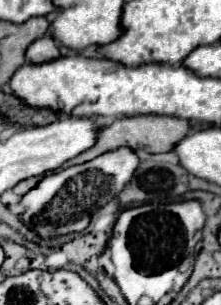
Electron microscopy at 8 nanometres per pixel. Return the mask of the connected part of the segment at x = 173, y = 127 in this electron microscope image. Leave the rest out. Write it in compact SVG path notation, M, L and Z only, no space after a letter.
M139 115L139 117L123 117L113 121L107 127L99 129L99 137L95 141L95 145L91 149L87 149L87 153L79 153L79 157L73 157L71 161L65 163L65 167L69 165L79 165L85 161L95 159L101 153L113 151L117 147L131 147L133 151L145 149L151 153L163 153L163 151L171 151L187 133L189 133L189 121L185 119L177 119L177 117L159 117L159 115Z

